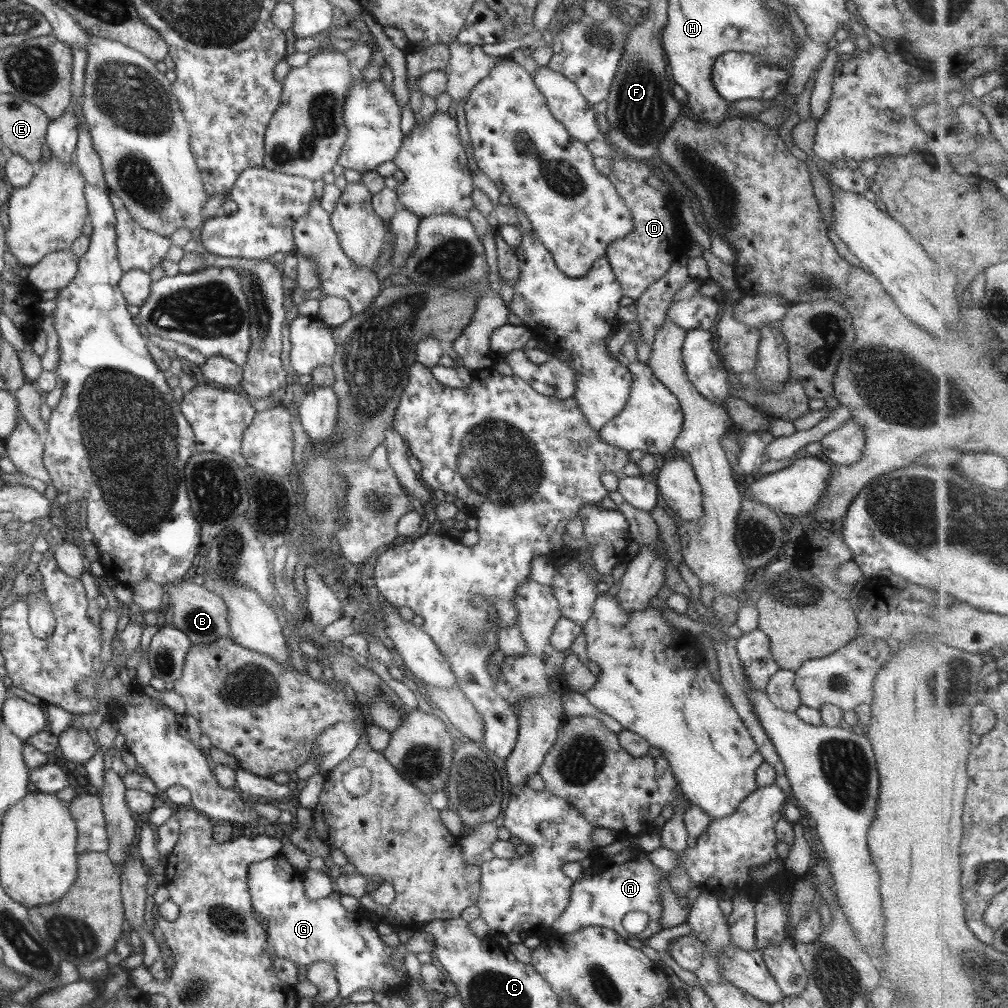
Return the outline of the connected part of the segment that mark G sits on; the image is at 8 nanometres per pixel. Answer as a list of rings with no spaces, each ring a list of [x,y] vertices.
[[[281,854],[261,862],[251,862],[247,870],[247,886],[250,892],[250,903],[255,915],[267,922],[266,946],[272,946],[275,958],[285,958],[296,965],[308,967],[317,961],[332,964],[338,982],[338,996],[345,1000],[359,989],[369,989],[373,992],[386,992],[393,986],[406,986],[407,973],[400,973],[390,965],[394,948],[386,946],[380,939],[375,926],[369,922],[366,913],[361,910],[347,912],[339,903],[341,894],[331,891],[325,898],[307,900],[303,894],[302,872],[291,867]]]

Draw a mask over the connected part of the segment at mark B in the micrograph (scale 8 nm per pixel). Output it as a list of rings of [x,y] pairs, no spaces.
[[[185,578],[182,581],[163,586],[173,608],[173,626],[183,632],[192,644],[209,644],[228,637],[230,630],[227,624],[227,608],[216,592],[209,592]]]

